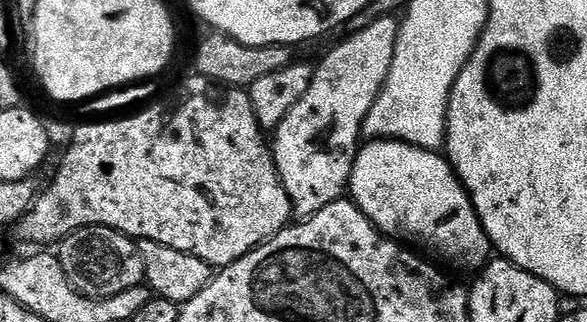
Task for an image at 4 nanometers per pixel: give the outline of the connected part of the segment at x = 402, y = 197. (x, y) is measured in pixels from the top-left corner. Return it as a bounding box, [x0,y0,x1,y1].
[348,139,493,273]

